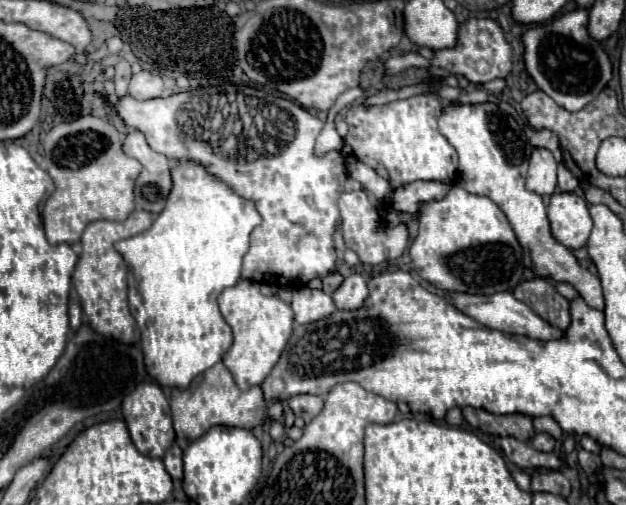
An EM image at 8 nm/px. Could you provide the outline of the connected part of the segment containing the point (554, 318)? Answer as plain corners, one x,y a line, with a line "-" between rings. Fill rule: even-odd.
534,278
528,282
522,282
516,290
514,296
530,306
540,318
550,322
556,328
568,328
570,326
570,312
568,306
570,302
556,292
556,288
542,278

